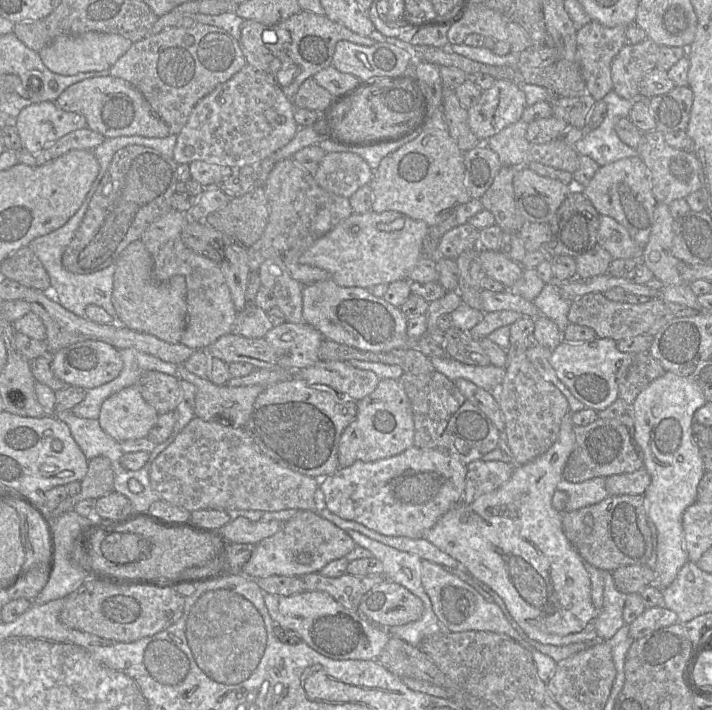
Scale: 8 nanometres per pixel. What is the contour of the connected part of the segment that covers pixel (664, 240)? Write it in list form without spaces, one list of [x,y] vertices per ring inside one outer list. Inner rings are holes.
[[[657,203],[649,241],[640,260],[664,286],[688,284],[678,270],[678,262],[682,261],[674,257],[671,252],[674,220],[668,205]]]

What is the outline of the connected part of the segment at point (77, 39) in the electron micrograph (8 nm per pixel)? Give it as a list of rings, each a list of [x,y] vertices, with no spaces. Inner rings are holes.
[[[87,32],[75,36],[59,36],[41,49],[38,54],[52,72],[71,76],[83,72],[109,70],[123,56],[133,42],[119,34]]]

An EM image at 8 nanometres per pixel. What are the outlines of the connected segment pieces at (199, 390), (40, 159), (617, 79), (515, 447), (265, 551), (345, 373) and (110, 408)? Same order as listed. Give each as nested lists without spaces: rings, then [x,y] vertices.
[[[178,365],[176,378],[196,387],[195,416],[205,421],[216,421],[215,416],[226,416],[233,428],[243,428],[253,412],[257,396],[264,391],[259,385],[230,387],[216,385]]]
[[[88,128],[75,130],[61,137],[38,153],[18,151],[19,163],[32,167],[41,166],[64,155],[71,150],[93,150],[106,138]]]
[[[646,38],[634,45],[624,45],[611,63],[613,89],[621,98],[640,97],[642,77],[656,67],[659,46]]]
[[[522,318],[510,325],[510,346],[507,350],[506,375],[496,393],[491,393],[498,402],[505,421],[504,433],[507,444],[517,465],[524,465],[545,453],[557,440],[563,417],[570,411],[569,403],[562,392],[546,381],[529,361],[526,355],[526,338],[534,331],[534,320]]]
[[[299,511],[284,523],[279,532],[255,545],[241,573],[252,579],[275,575],[302,577],[320,572],[331,561],[346,557],[355,547],[356,543],[346,531],[324,519],[316,511]]]
[[[317,361],[310,367],[292,372],[292,379],[301,379],[310,385],[329,386],[343,397],[359,401],[372,393],[380,379],[369,370],[351,366],[347,361]]]
[[[133,385],[103,402],[98,421],[108,435],[117,442],[123,442],[147,437],[158,416]]]

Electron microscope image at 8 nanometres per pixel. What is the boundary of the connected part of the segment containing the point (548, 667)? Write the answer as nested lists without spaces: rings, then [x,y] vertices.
[[[422,560],[421,565],[422,585],[432,602],[433,611],[443,630],[450,632],[490,631],[505,634],[532,654],[539,677],[545,683],[548,682],[557,662],[523,640],[505,618],[502,610],[496,603],[485,600],[474,587],[449,572],[443,566],[429,560]]]

